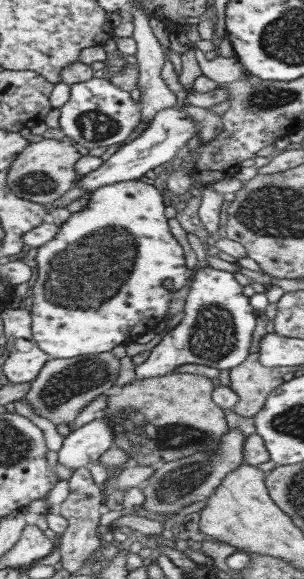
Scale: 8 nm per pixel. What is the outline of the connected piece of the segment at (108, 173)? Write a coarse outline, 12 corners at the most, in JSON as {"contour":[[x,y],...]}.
{"contour":[[182,109],[158,110],[78,187],[138,180],[170,159],[198,123]]}

